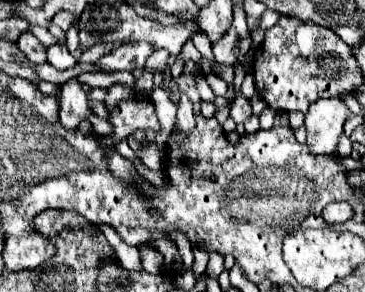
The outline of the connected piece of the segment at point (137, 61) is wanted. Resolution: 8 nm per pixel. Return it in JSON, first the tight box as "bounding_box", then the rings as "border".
{"bounding_box":[97,40,153,72],"border":[[[145,40],[129,42],[117,50],[113,50],[109,56],[103,56],[97,64],[103,68],[103,72],[119,72],[119,70],[135,70],[145,68],[145,60],[153,54],[153,46]]]}

